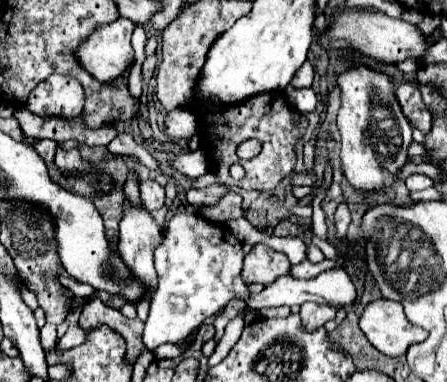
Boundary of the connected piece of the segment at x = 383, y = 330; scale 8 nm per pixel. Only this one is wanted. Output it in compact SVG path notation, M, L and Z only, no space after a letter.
M386 298L366 304L360 316L360 330L386 356L402 356L410 344L426 340L426 330L406 320L402 304Z

